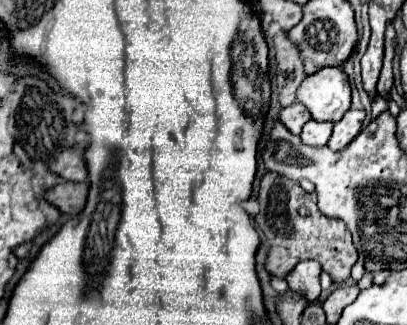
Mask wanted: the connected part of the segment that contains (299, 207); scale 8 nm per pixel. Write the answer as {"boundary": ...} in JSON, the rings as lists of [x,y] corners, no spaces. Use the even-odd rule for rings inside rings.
{"boundary":[[[266,172],[260,182],[258,204],[260,204],[260,212],[256,216],[256,224],[270,242],[266,268],[272,276],[284,280],[292,272],[294,264],[302,260],[316,260],[316,262],[322,260],[320,266],[324,272],[328,272],[328,264],[330,268],[334,268],[328,272],[334,282],[344,282],[350,278],[352,267],[358,260],[358,252],[352,244],[352,236],[340,218],[324,216],[318,210],[314,192],[312,194],[304,192],[298,182],[288,180],[282,174]],[[342,276],[346,278],[342,280]]]}

